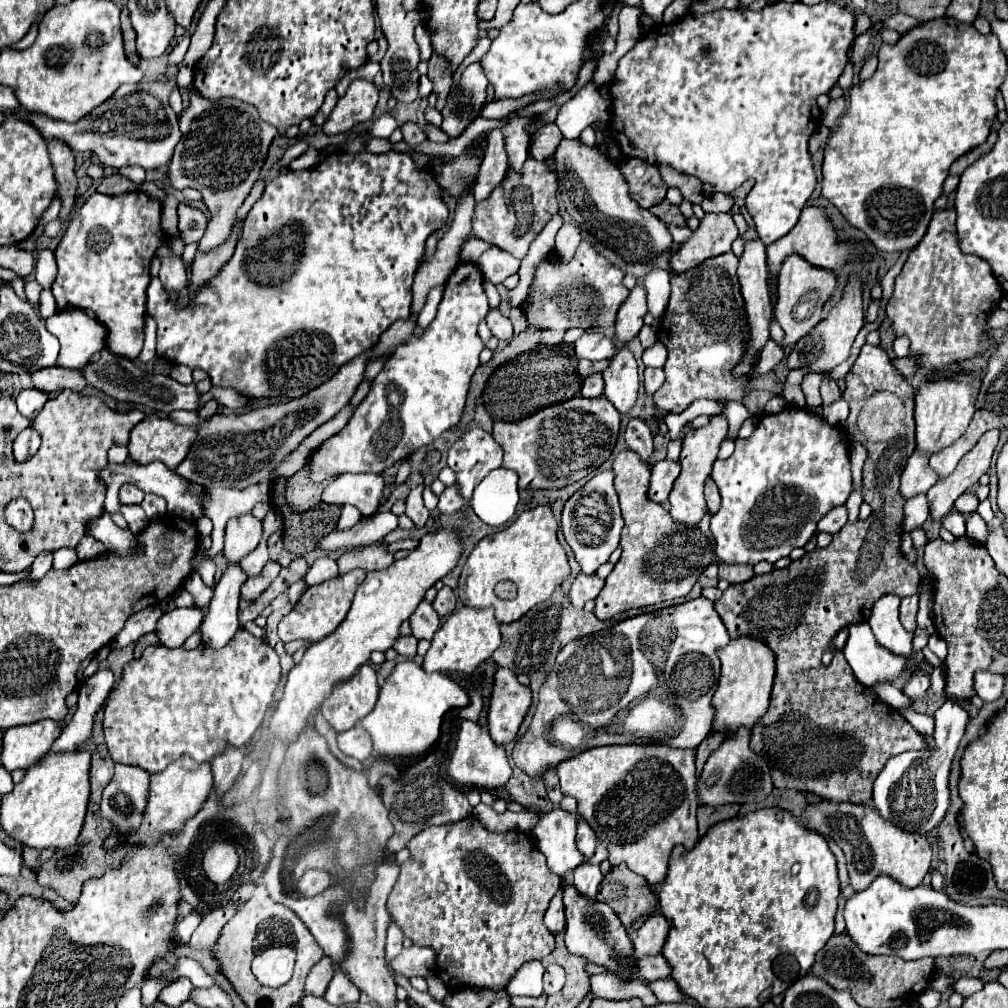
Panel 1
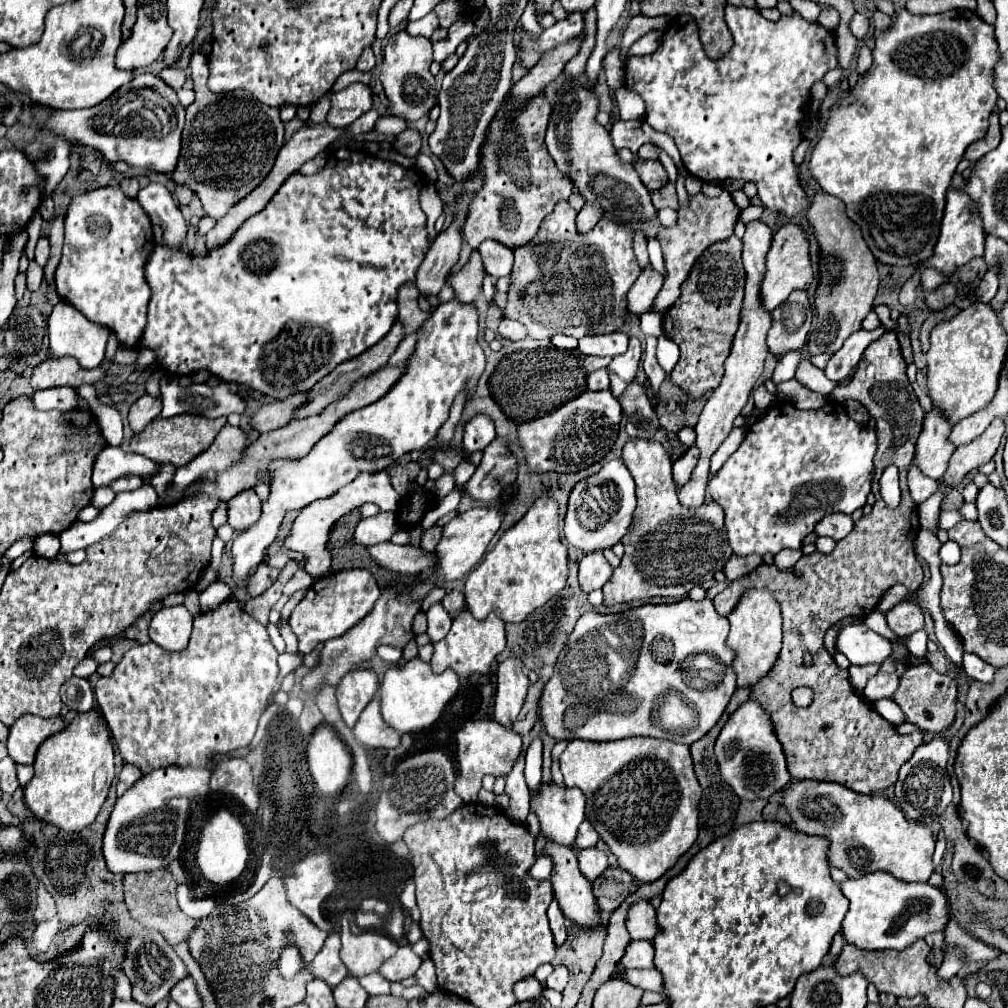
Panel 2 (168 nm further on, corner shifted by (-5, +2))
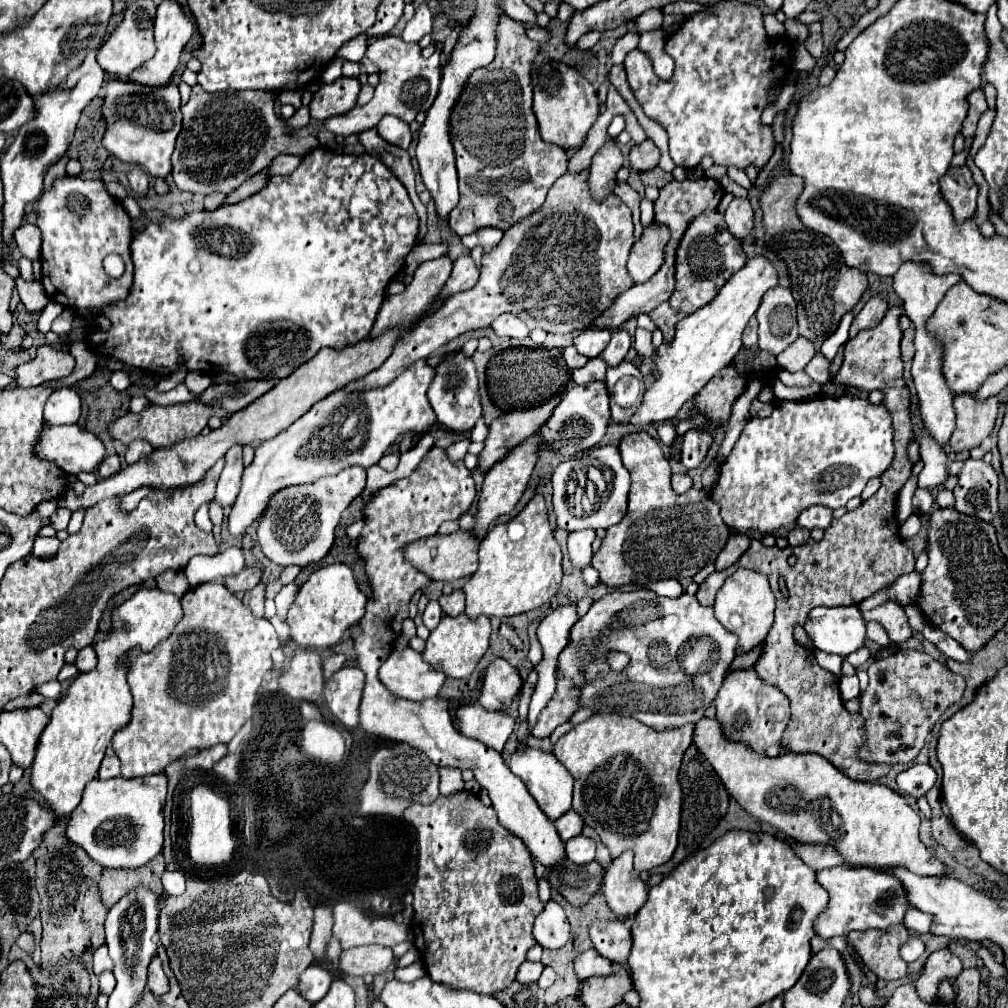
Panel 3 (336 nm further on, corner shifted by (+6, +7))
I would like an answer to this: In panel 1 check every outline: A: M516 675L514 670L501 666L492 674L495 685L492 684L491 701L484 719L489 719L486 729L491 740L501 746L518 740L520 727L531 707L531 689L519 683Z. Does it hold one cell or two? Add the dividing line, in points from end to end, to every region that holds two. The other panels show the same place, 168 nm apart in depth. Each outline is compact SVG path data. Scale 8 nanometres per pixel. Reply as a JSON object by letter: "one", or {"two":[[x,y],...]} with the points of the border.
{"A":"one"}

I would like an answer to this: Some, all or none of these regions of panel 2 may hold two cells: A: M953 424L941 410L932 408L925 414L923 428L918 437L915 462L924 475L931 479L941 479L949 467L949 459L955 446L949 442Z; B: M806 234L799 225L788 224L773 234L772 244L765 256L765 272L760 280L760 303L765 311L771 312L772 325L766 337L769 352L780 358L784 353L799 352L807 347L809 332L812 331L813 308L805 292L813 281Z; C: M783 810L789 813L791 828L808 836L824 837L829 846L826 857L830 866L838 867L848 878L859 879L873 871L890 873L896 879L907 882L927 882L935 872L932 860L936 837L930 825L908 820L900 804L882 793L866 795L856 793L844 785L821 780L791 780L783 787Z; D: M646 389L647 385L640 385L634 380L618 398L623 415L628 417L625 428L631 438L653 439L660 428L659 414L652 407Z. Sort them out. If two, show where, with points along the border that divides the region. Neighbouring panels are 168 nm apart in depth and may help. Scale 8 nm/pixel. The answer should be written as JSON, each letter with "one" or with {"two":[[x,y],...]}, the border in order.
{"A":"one","B":{"two":[[805,290],[794,290],[783,302],[770,311]]},"C":"one","D":"one"}

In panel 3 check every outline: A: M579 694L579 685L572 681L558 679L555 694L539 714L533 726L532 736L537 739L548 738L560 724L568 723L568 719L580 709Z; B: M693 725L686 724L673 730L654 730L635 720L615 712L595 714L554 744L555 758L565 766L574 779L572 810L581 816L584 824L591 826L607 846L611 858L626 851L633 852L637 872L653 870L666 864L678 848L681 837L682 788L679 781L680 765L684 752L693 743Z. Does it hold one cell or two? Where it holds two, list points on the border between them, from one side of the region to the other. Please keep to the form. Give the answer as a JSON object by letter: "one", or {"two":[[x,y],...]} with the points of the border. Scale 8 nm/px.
{"A":"one","B":"one"}

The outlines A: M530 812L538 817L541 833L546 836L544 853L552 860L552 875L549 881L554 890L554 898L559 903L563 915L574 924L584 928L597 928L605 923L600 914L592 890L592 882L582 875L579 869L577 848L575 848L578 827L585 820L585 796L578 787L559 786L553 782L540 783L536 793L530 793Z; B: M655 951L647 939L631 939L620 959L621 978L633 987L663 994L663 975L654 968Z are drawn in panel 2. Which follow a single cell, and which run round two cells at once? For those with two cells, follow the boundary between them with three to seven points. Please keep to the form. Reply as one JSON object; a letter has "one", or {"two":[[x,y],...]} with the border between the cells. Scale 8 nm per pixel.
{"A":{"two":[[546,836],[560,842],[574,847]]},"B":{"two":[[621,967],[631,967],[633,969],[653,968]]}}

